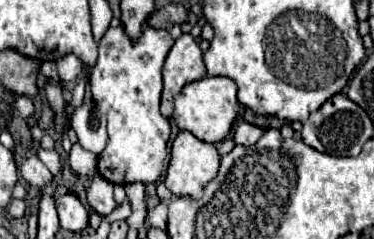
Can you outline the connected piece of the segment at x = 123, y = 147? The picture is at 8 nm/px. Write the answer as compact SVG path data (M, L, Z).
M109 27L99 43L99 57L91 69L89 85L93 99L107 113L109 141L103 153L97 155L97 169L103 179L115 185L155 183L163 171L167 157L167 141L171 135L169 121L159 113L161 99L161 69L173 39L165 29L145 27L141 39L131 41L121 27Z

